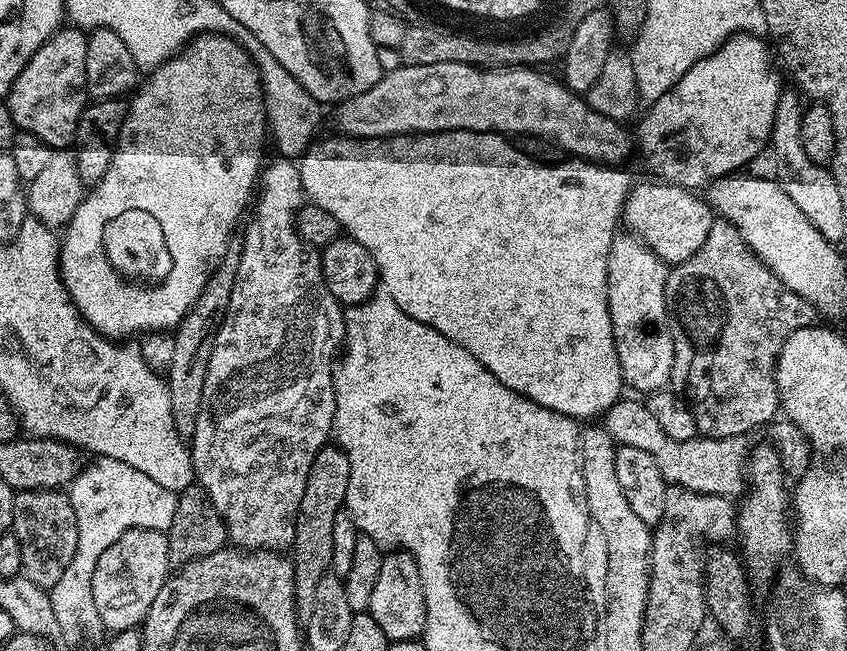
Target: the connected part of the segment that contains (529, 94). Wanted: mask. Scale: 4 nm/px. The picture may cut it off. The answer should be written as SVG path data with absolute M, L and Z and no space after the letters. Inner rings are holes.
M434 62L433 64L404 64L399 66L393 72L385 71L378 82L374 82L374 86L370 86L370 90L366 90L362 94L354 94L349 100L339 101L335 105L336 108L336 128L337 133L343 134L348 138L357 140L378 140L390 136L402 136L405 134L427 134L429 132L457 132L458 130L470 130L471 132L499 132L501 134L523 134L525 136L539 136L556 145L557 149L564 148L576 158L583 158L588 162L603 162L608 166L620 166L625 162L628 151L633 151L634 140L628 137L628 132L624 129L625 125L619 120L611 120L602 114L595 112L588 105L587 99L583 95L570 91L559 79L551 80L548 76L543 76L543 71L537 70L532 66L519 67L499 67L495 70L485 70L477 67L475 64L459 64L458 62Z

